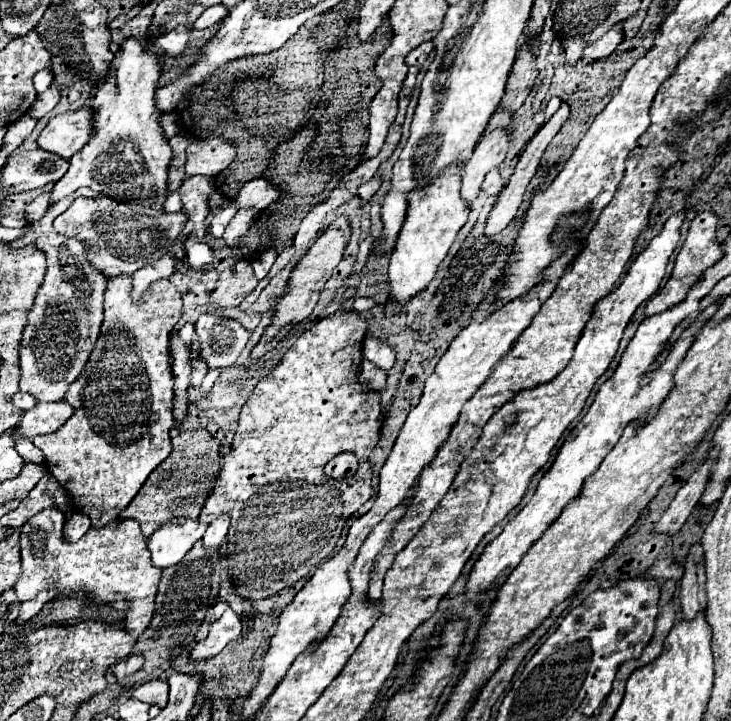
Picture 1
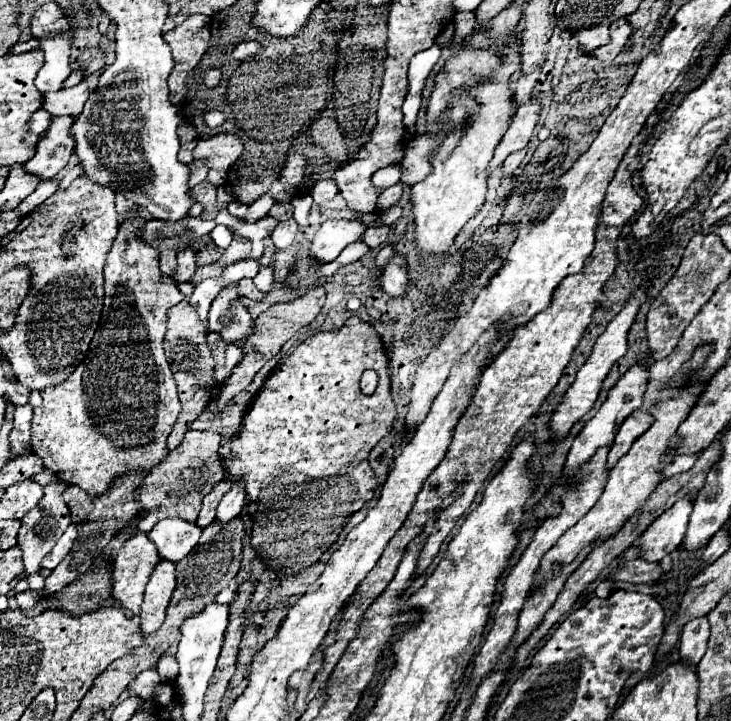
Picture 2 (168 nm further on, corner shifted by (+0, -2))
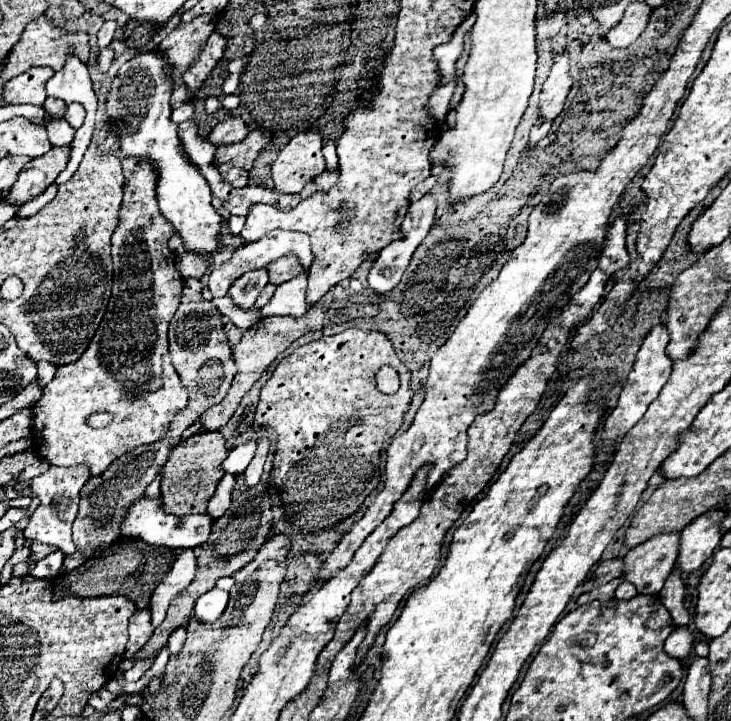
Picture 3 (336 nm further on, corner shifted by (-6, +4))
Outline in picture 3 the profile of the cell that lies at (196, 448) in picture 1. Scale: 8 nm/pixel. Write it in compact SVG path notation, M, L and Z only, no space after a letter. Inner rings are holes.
M220 432L194 434L186 442L172 450L168 462L162 468L162 502L164 512L186 516L186 514L206 514L206 504L212 498L218 480L224 476L222 460L228 456L224 446L224 436Z

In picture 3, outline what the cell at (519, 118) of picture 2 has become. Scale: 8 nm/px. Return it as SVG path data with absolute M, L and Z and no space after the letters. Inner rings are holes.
M562 54L560 60L556 60L556 64L552 66L550 76L544 82L544 88L540 94L540 114L544 120L554 120L556 116L562 114L572 86L574 86L574 80L570 76L568 54Z

